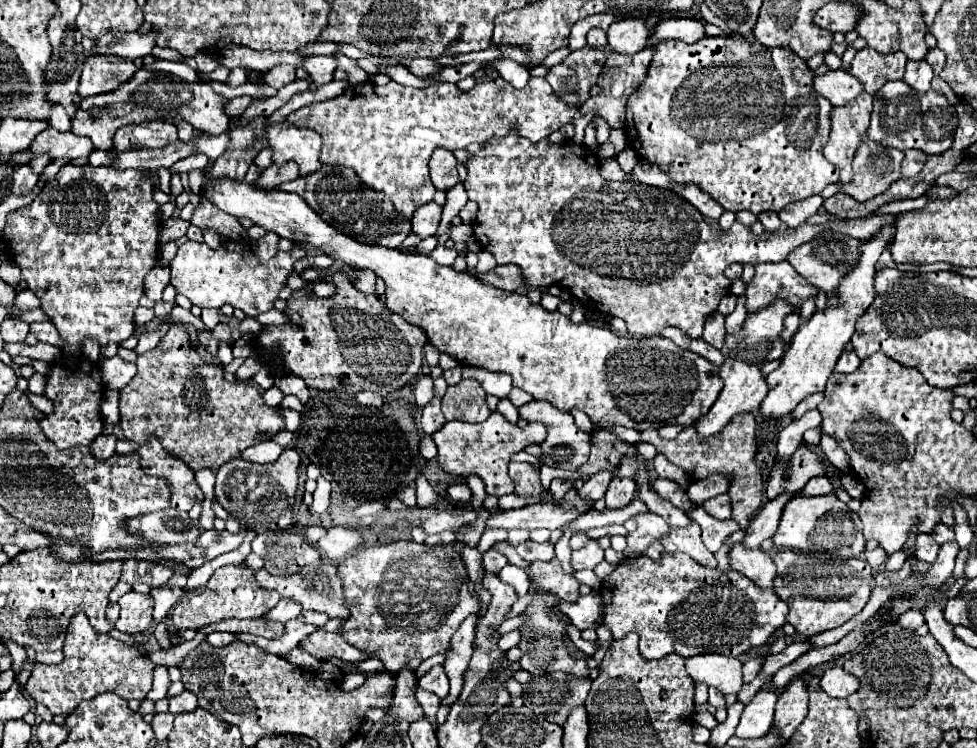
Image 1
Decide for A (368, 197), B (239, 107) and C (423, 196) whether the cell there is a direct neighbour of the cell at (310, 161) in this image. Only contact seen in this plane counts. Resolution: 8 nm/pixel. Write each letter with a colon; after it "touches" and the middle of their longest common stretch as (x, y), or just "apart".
A: touches (312, 172)
B: apart
C: touches (315, 132)

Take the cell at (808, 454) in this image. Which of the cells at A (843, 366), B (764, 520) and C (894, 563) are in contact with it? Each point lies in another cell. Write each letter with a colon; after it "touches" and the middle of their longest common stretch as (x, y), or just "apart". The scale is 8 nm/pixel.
A: apart
B: touches (779, 495)
C: apart

